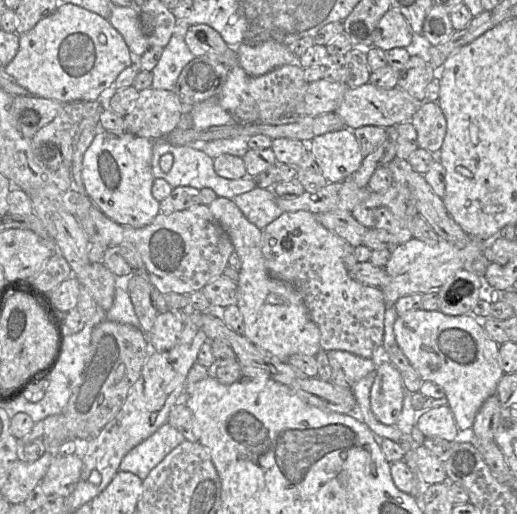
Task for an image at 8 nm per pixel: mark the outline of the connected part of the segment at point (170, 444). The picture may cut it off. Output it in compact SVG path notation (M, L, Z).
M165 423L124 456L119 470L131 472L144 480L173 449L185 440L178 430Z

